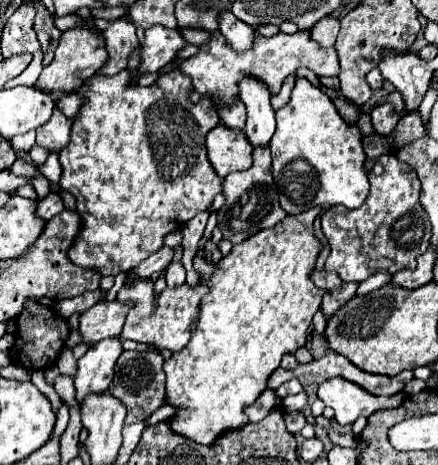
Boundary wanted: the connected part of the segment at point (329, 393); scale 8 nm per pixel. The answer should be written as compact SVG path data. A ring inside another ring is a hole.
M333 377L319 385L317 397L335 411L335 421L339 425L351 425L355 423L357 417L369 417L379 409L401 405L405 393L401 391L391 397L375 397L361 389L359 385L351 385L351 381Z

